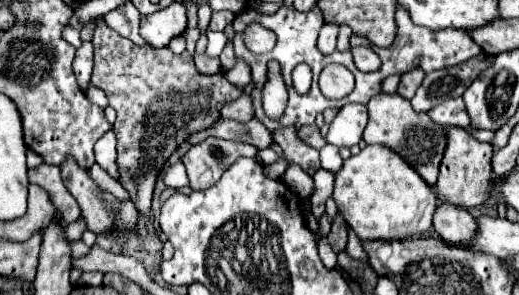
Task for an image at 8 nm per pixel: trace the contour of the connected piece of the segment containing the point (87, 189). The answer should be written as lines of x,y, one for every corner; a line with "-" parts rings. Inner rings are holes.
67,157
59,169
65,187
81,207
81,215
85,217
89,231
107,233
107,225
111,225
111,209
115,209
115,197
99,191
89,173
81,169
73,157

